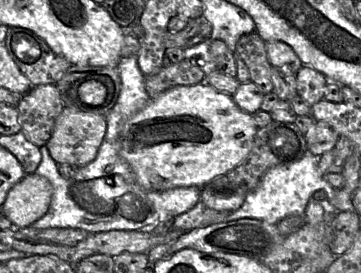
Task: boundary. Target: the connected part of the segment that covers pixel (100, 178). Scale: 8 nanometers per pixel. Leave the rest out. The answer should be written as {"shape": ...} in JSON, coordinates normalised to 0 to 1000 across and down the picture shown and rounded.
{"shape":[[[380,201],[341,209],[327,253],[335,326],[313,396],[294,418],[294,491],[266,579],[219,612],[199,652],[177,652],[161,623],[161,597],[144,579],[130,535],[114,535],[116,586],[100,619],[105,641],[136,659],[147,685],[139,758],[130,780],[86,828],[127,835],[219,835],[247,853],[330,846],[410,846],[443,817],[482,802],[537,762],[554,733],[554,689],[543,681],[490,685],[454,700],[396,692],[330,549],[330,498],[343,454],[416,370],[402,326],[402,278],[382,242]]]}

